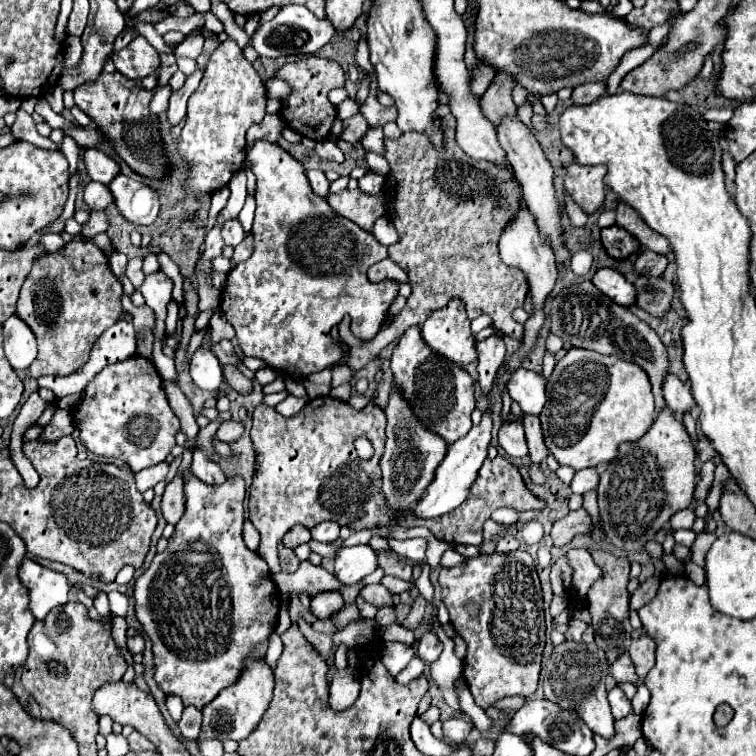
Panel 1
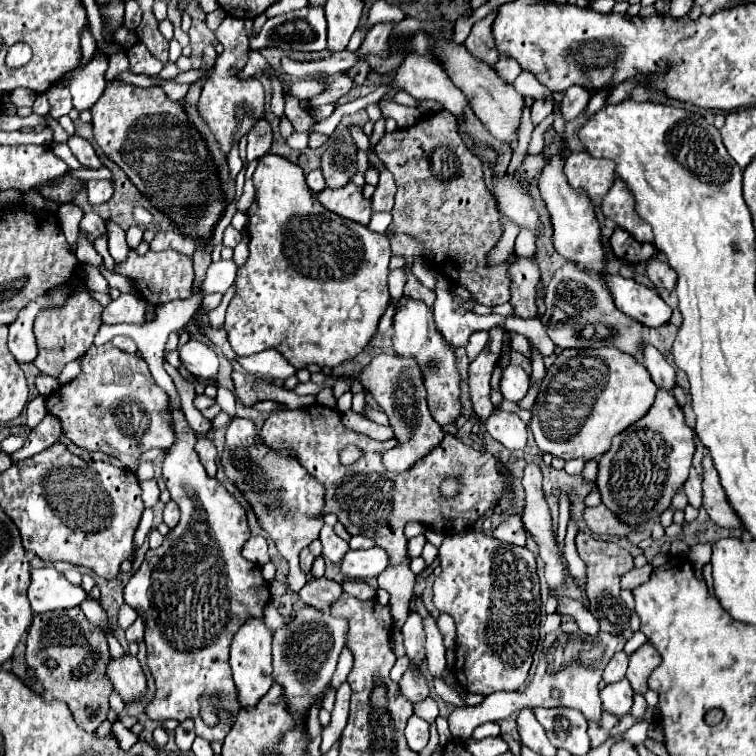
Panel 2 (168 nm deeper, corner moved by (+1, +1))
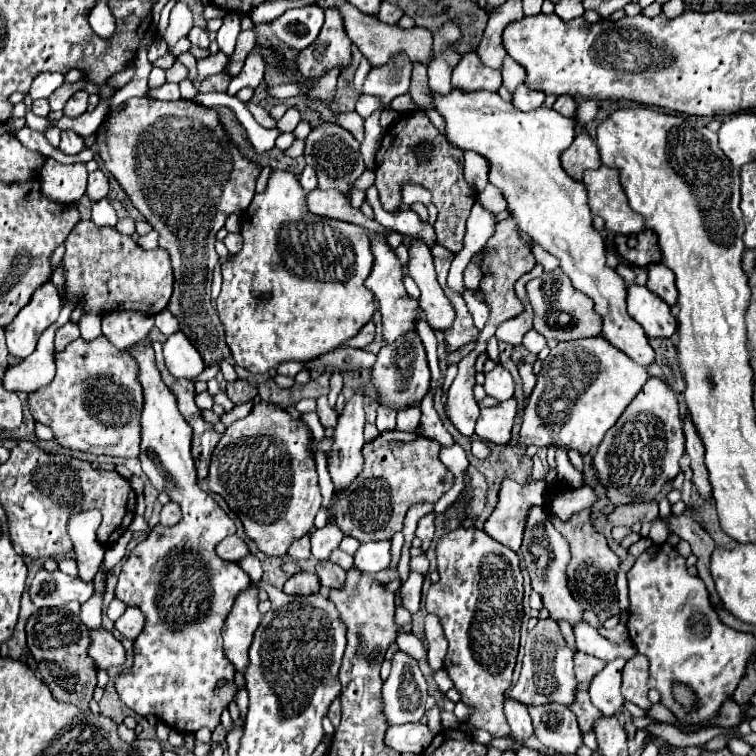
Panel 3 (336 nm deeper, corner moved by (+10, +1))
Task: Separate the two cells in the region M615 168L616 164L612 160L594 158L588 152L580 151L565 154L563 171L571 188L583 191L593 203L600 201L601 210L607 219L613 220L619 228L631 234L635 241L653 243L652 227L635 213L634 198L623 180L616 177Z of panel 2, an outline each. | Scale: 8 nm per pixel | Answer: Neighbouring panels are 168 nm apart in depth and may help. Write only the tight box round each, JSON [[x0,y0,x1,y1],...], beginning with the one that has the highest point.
[[564,152,616,203],[600,177,653,243]]

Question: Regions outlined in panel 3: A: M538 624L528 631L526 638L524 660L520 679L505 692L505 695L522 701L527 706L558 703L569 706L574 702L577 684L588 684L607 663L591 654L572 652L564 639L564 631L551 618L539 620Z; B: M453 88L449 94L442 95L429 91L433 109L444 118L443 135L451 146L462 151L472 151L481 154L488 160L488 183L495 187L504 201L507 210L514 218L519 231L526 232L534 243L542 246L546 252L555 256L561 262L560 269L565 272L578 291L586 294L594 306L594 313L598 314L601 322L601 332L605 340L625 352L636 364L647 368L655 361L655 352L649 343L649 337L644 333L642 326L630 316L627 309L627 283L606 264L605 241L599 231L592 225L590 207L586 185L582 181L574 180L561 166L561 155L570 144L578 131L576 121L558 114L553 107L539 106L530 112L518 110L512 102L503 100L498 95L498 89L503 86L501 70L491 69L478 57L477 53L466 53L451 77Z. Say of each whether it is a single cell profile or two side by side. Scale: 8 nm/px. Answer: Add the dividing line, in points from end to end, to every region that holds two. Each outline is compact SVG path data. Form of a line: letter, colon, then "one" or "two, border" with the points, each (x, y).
A: two, border (574, 653), (573, 671), (578, 683)
B: two, border (453, 87), (456, 86), (464, 90), (474, 91), (483, 89), (497, 93)

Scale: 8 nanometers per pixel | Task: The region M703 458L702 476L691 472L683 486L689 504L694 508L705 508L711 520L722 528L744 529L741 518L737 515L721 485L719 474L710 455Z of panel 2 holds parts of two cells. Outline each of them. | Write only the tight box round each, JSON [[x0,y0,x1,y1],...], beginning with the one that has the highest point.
[[703,455,744,529],[683,472,703,509]]

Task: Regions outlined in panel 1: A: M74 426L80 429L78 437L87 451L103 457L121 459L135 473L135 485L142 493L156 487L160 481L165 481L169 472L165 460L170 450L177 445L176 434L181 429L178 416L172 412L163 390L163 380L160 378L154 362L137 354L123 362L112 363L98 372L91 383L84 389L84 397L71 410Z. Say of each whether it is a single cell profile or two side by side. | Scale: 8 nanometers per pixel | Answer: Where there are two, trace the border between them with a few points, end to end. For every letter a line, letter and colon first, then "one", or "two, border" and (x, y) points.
A: two, border (165, 461), (160, 461), (135, 473)

